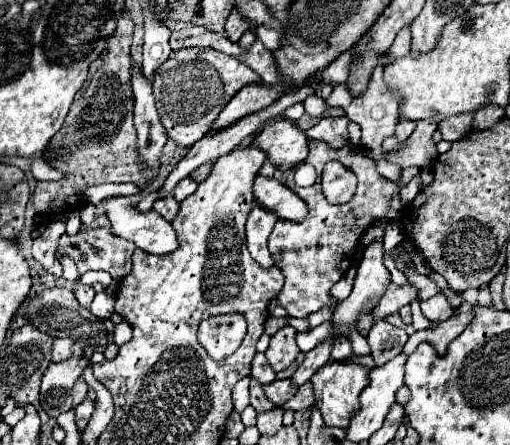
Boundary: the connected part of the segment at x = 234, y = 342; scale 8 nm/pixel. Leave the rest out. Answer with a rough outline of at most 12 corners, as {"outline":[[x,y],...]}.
{"outline":[[243,313],[201,321],[197,341],[211,359],[237,351],[245,337]]}

